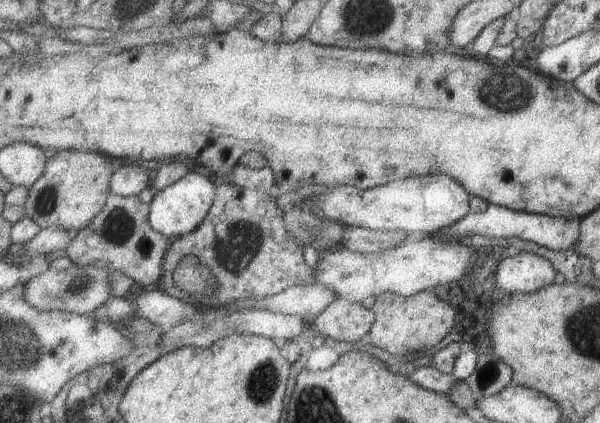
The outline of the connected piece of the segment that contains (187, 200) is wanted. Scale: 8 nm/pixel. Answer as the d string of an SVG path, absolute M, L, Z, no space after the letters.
M190 172L175 184L153 194L150 201L150 223L156 231L163 233L166 237L179 238L192 233L211 212L216 196L217 187L208 177L197 172Z

